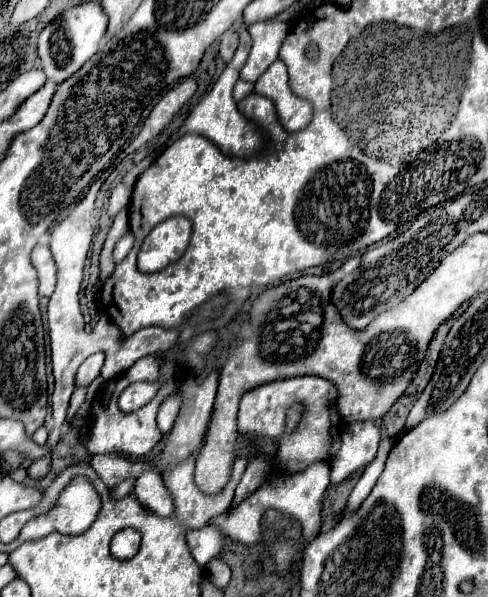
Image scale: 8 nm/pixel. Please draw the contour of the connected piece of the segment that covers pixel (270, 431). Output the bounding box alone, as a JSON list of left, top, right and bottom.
[238,376,342,473]

